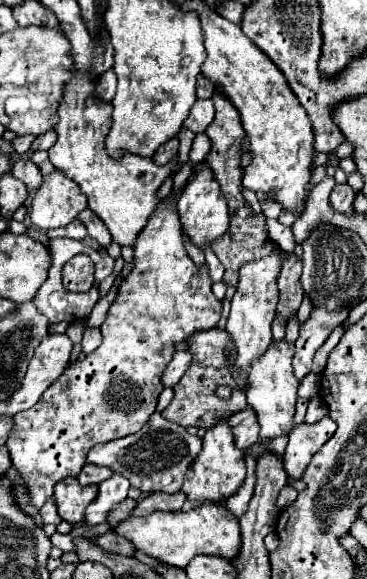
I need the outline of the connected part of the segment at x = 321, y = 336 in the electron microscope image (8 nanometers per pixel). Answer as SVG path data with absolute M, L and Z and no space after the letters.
M320 307L310 313L310 319L300 329L300 339L296 341L296 355L292 359L294 375L298 379L302 379L310 371L314 353L328 339L332 329L338 327L346 317L348 317L348 309L338 309L330 313L324 307Z

